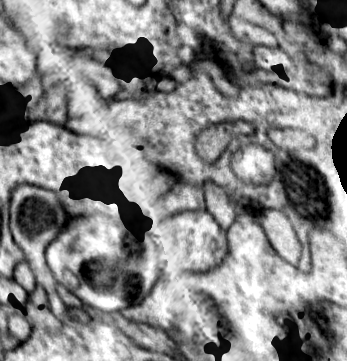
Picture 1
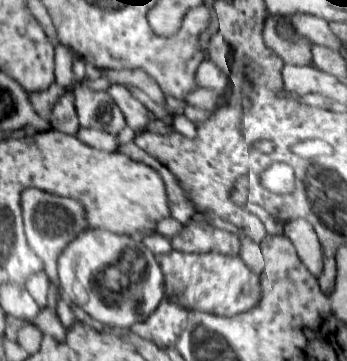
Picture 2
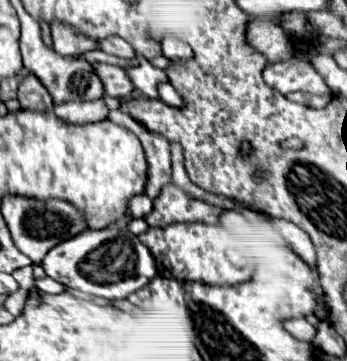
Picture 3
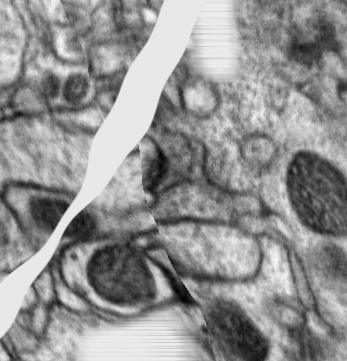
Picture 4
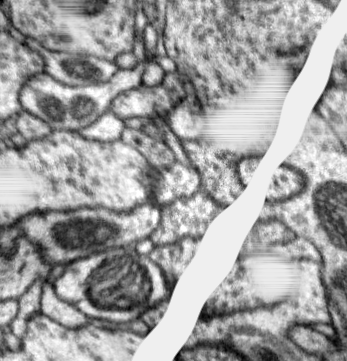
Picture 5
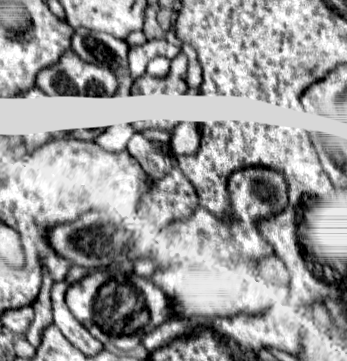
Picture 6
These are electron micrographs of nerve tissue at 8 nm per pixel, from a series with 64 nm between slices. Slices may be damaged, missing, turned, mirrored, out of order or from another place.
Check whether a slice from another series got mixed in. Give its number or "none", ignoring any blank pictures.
none

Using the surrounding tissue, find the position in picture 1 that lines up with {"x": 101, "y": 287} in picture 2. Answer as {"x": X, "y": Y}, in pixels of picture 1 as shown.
{"x": 95, "y": 275}

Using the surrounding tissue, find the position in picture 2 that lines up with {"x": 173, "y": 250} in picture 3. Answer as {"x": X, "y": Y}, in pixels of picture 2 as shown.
{"x": 189, "y": 279}

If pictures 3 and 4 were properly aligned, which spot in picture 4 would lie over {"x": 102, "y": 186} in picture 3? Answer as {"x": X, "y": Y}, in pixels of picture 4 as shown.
{"x": 114, "y": 200}

